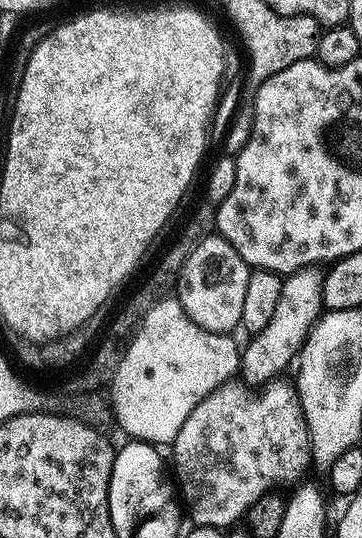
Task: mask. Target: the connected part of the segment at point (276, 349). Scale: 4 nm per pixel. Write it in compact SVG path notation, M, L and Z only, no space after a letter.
M310 265L302 267L300 271L294 271L286 276L281 285L281 295L278 298L277 307L273 317L261 329L258 334L252 334L248 347L244 346L241 351L241 375L251 383L264 384L272 380L278 371L293 363L297 352L307 339L307 334L315 326L315 322L324 310L323 305L323 281L324 272L318 266Z

